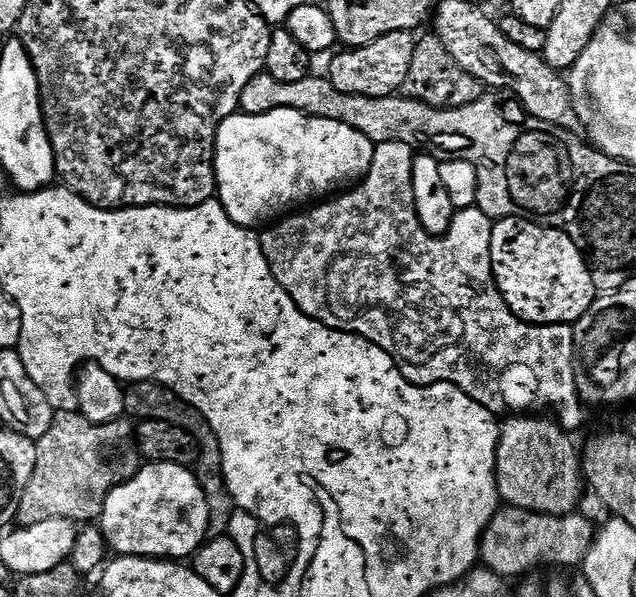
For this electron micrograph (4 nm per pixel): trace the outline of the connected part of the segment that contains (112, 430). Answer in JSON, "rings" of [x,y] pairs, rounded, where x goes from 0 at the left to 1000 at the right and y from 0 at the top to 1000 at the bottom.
{"rings":[[[124,690],[90,692],[72,730],[57,740],[53,797],[47,797],[47,811],[41,811],[35,824],[35,844],[28,844],[25,874],[33,883],[52,881],[80,868],[102,868],[121,878],[149,876],[164,856],[167,831],[173,831],[179,817],[203,807],[217,792],[222,779],[223,762],[214,747],[214,724],[206,705],[184,704],[148,710],[131,700]]]}

